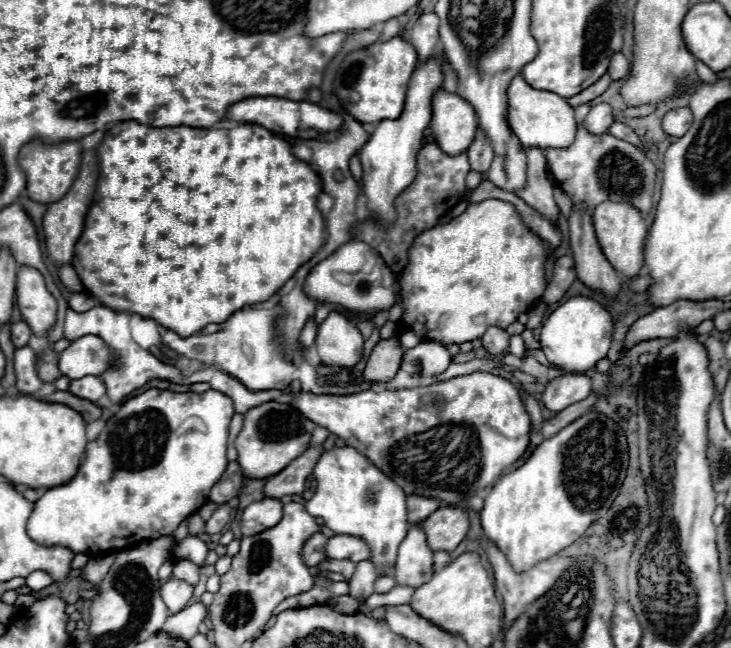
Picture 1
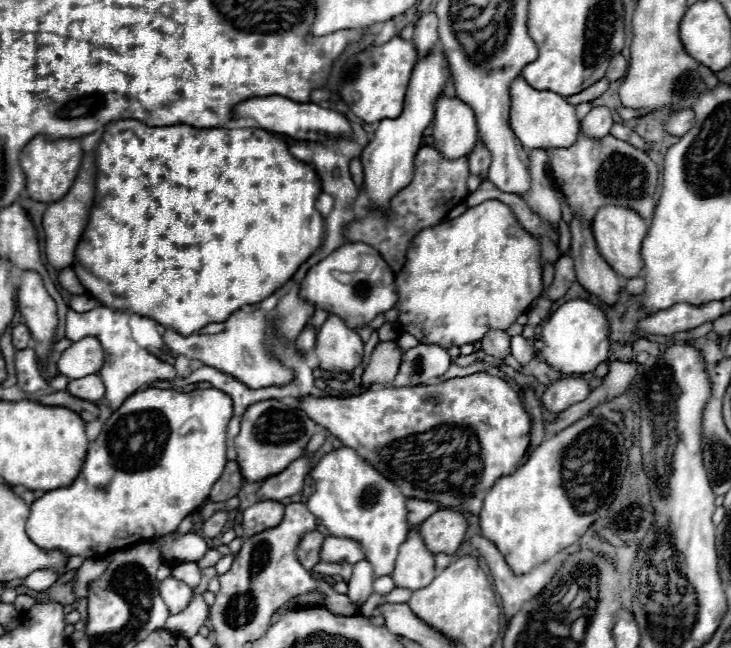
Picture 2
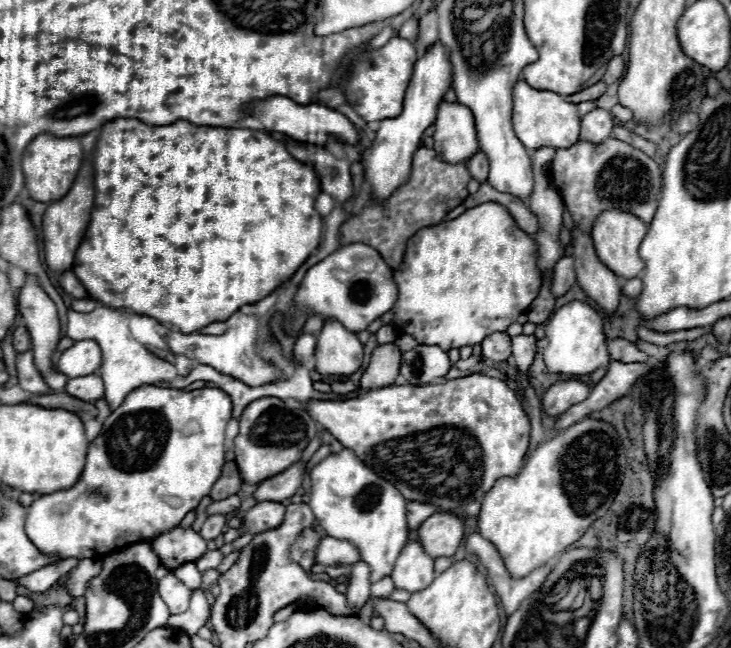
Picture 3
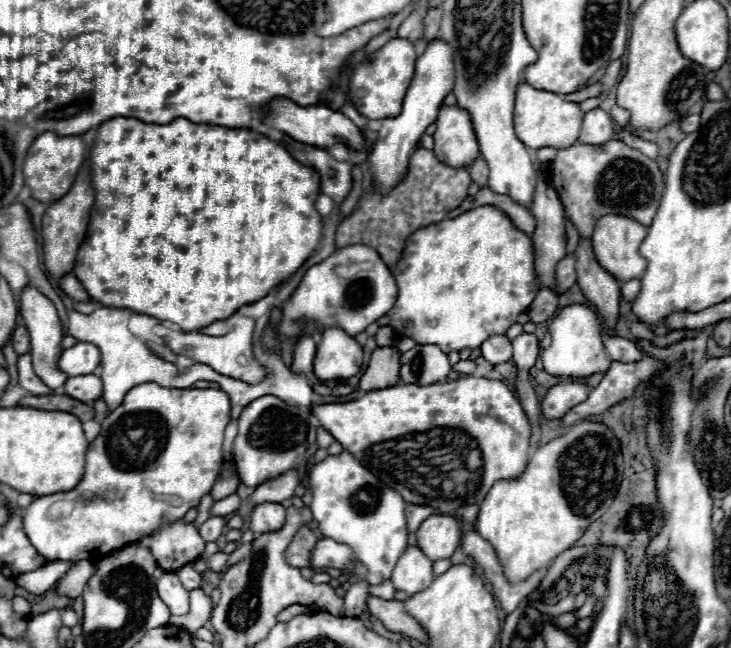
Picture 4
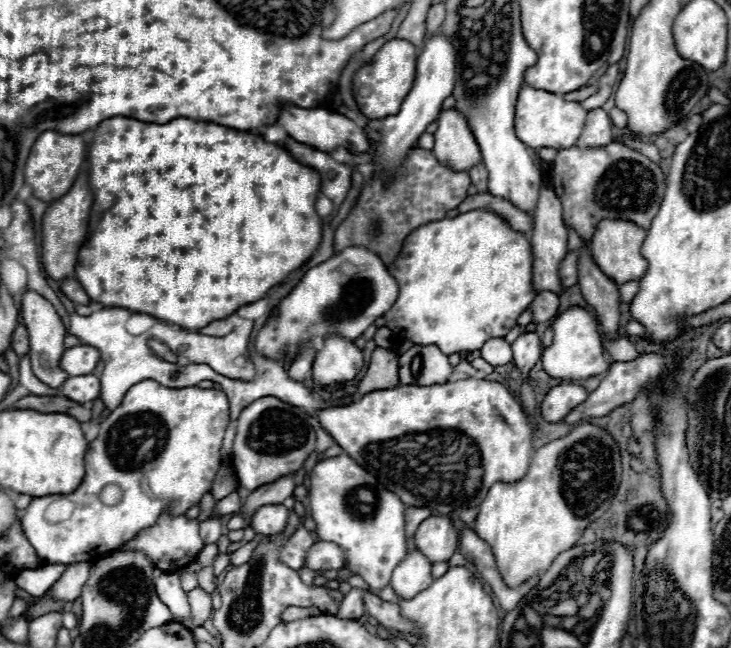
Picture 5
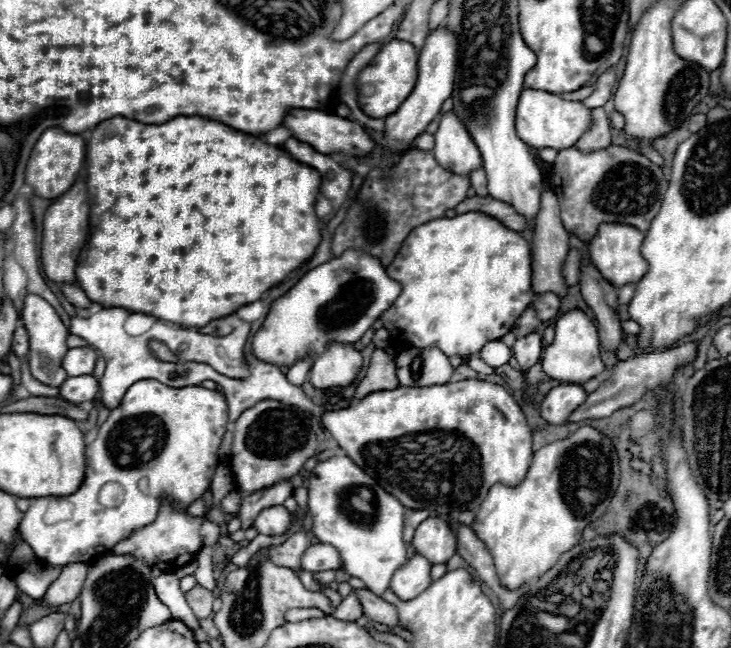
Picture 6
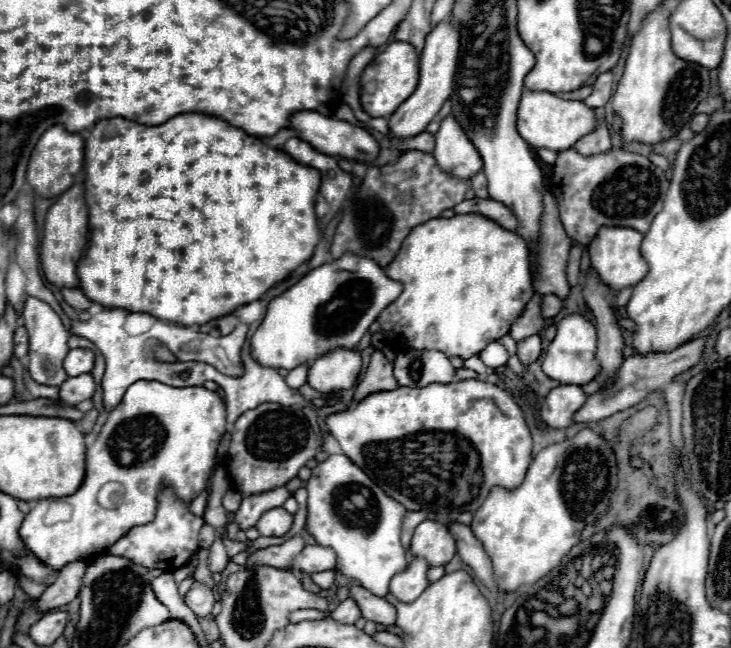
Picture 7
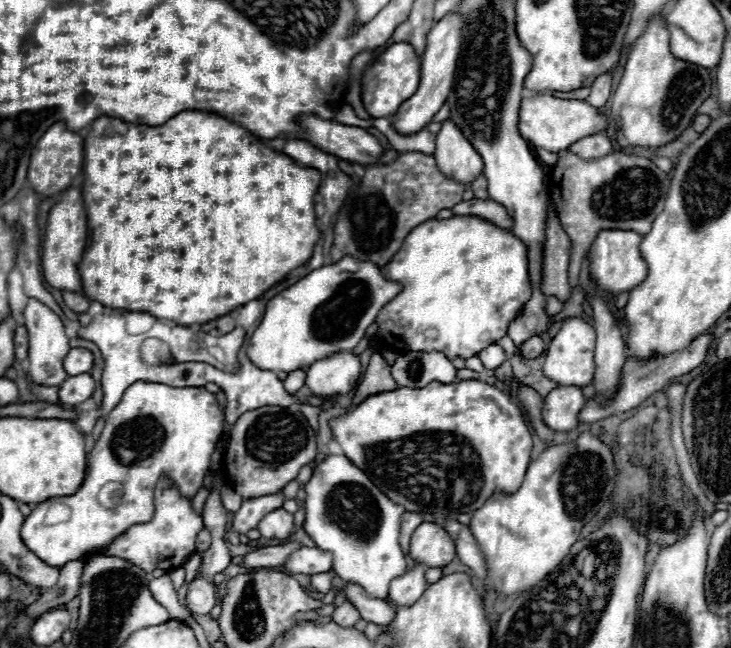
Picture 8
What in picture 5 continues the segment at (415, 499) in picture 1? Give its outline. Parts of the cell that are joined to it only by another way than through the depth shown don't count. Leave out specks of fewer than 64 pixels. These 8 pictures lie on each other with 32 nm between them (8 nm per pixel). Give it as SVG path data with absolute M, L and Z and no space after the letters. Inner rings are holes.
M408 506L406 508L406 536L412 538L412 534L416 532L416 528L420 526L420 522L424 522L428 516L432 514L430 508L416 508L416 506Z

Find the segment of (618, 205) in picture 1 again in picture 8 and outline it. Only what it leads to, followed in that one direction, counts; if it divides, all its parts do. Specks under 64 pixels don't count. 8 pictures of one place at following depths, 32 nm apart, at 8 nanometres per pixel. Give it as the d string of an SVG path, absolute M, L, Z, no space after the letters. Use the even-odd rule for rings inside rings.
M600 230L588 254L590 274L592 278L596 278L598 286L616 296L624 290L632 290L634 286L638 286L638 282L642 282L642 278L646 278L646 262L642 260L638 250L640 242L642 236L632 230Z

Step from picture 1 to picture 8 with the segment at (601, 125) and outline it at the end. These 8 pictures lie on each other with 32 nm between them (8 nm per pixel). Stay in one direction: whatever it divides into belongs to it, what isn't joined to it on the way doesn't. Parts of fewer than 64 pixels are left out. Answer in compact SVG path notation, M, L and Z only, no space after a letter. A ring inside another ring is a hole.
M600 130L596 134L584 136L582 140L574 142L568 150L574 150L574 154L578 154L580 158L600 158L602 154L610 154L612 142L608 140L606 130Z

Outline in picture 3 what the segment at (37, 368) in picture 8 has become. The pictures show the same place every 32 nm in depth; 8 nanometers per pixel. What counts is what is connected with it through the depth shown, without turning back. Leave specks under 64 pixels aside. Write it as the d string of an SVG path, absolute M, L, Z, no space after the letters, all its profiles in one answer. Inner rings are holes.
M26 274L26 280L24 280L24 286L20 288L20 294L18 294L18 310L26 322L26 328L30 330L30 336L32 336L32 352L34 352L34 364L38 368L38 372L44 376L46 384L60 392L64 390L68 378L64 374L60 374L58 370L54 370L54 352L56 352L56 344L60 340L60 322L58 322L58 314L56 314L56 304L50 300L50 296L42 290L40 282L36 276L32 274Z

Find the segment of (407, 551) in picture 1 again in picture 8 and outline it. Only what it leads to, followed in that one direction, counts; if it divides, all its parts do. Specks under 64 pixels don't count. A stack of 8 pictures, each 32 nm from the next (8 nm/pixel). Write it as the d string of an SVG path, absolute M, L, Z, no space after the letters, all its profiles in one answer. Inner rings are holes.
M414 562L412 570L392 580L390 598L394 600L396 606L410 606L410 602L416 602L422 596L422 592L428 586L424 572L426 572L426 566L422 562Z

